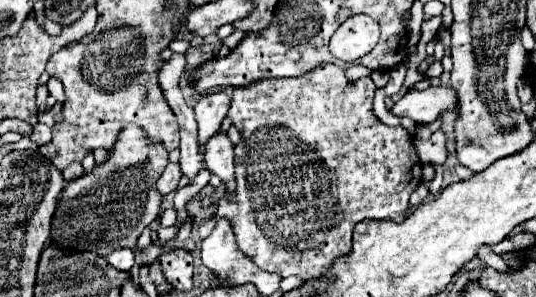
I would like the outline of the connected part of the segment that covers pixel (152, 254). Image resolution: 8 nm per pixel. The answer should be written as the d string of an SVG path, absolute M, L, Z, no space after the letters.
M147 248L145 252L135 252L135 262L137 264L151 264L153 260L157 260L161 254L159 248Z

